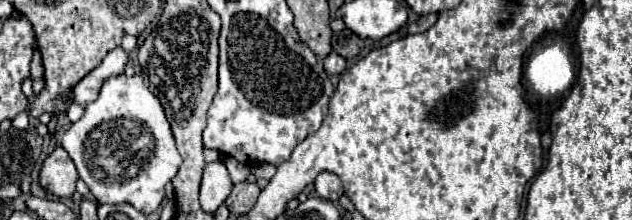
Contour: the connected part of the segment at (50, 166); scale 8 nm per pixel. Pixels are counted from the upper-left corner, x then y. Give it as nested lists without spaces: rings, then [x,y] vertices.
[[[60,146],[44,160],[40,168],[40,186],[56,198],[70,198],[76,192],[76,178],[76,166],[68,152]]]

